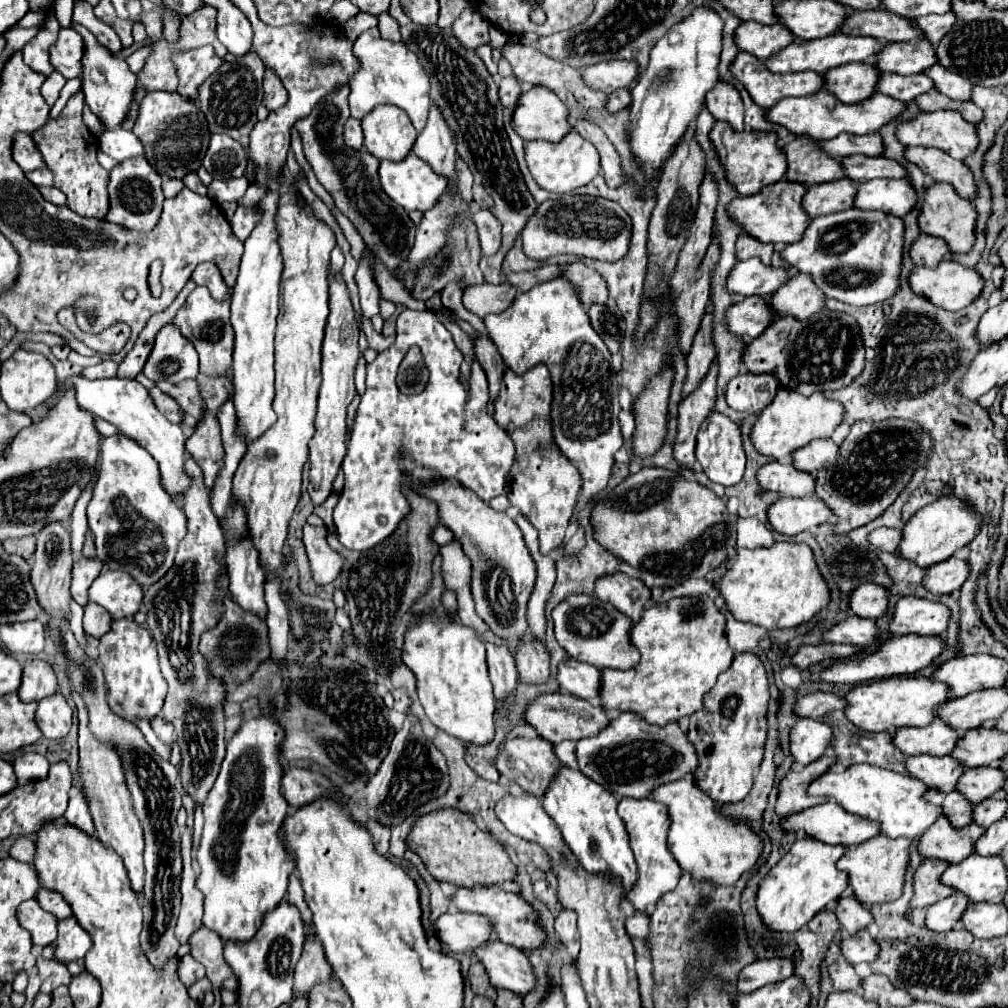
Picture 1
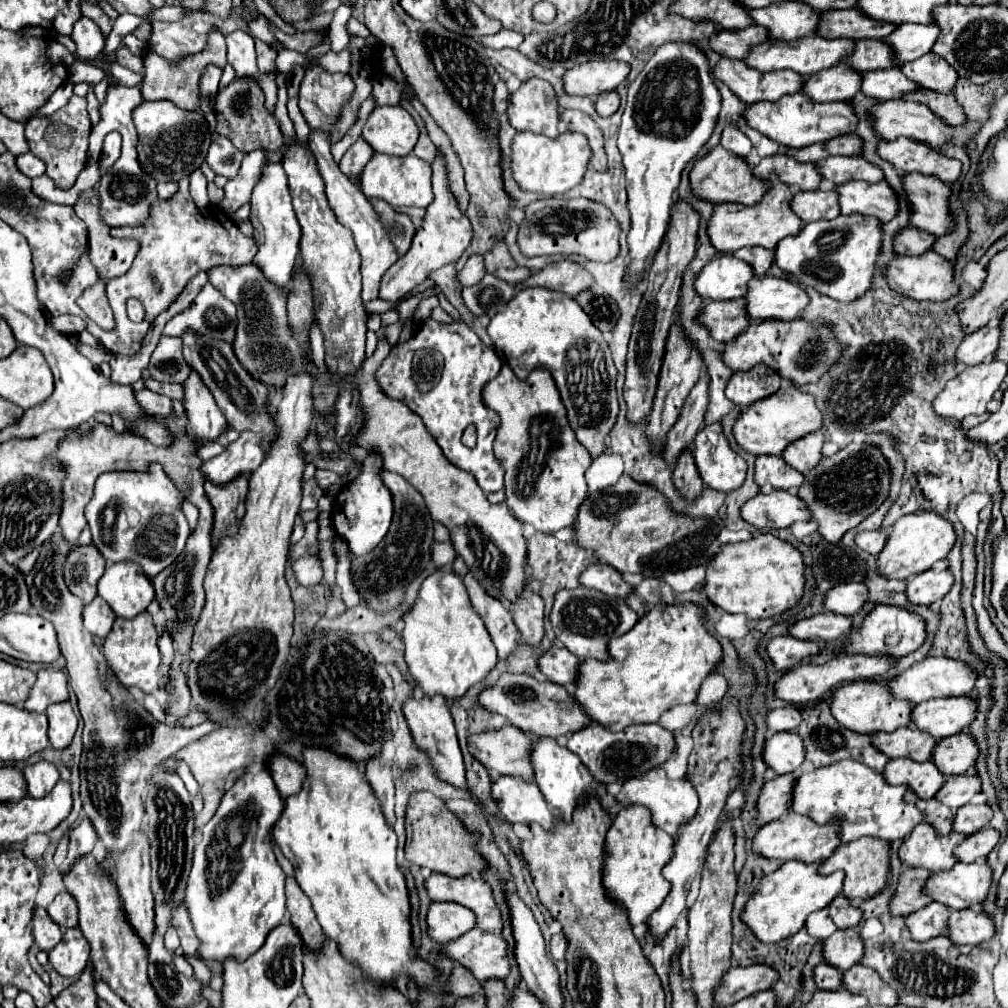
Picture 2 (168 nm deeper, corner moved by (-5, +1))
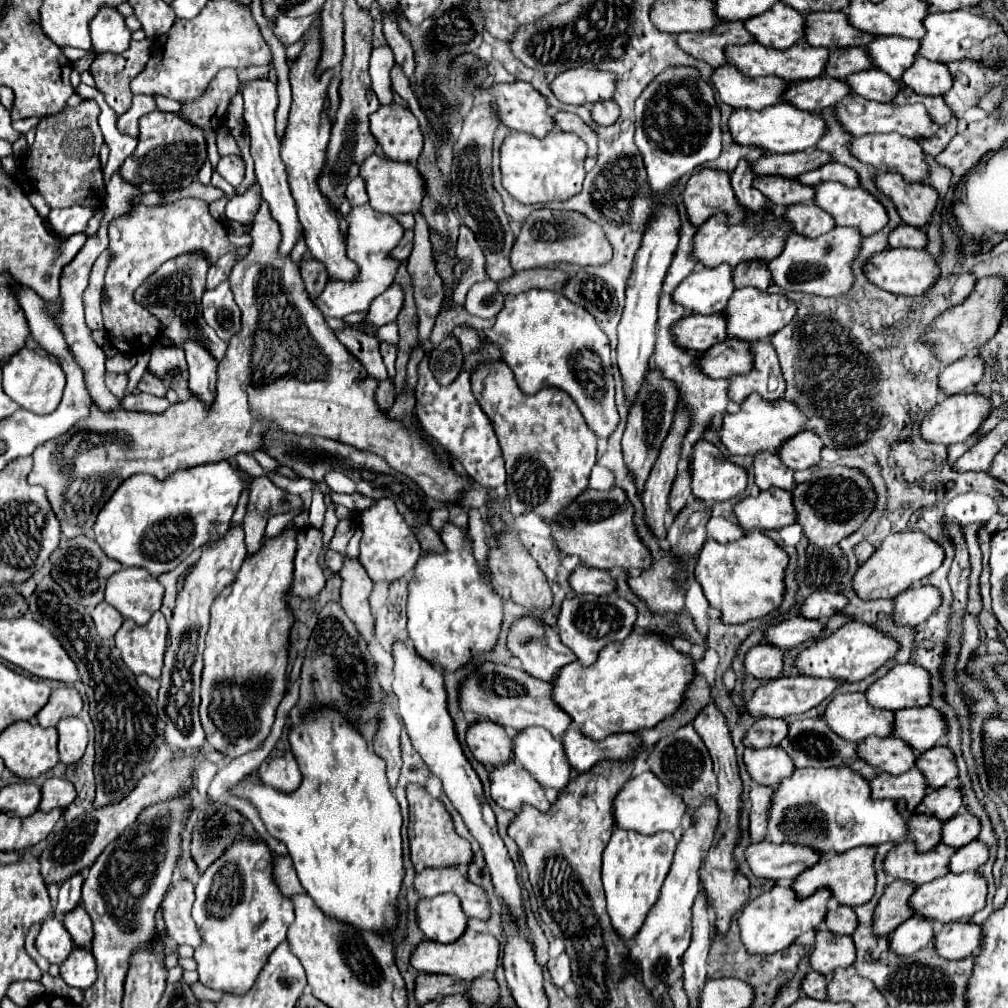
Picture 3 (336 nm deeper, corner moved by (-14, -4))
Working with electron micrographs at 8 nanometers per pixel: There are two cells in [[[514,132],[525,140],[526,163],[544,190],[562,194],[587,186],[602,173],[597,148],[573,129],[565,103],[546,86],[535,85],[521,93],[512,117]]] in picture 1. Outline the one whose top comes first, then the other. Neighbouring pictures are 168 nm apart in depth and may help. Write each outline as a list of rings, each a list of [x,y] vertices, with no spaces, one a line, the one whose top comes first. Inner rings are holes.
[[[546,86],[521,93],[512,117],[514,132],[525,141],[560,142],[573,126],[565,103]]]
[[[571,129],[560,142],[533,140],[525,142],[526,163],[535,182],[544,190],[562,194],[587,186],[597,175],[602,173],[600,156],[597,148],[585,140],[579,132]]]

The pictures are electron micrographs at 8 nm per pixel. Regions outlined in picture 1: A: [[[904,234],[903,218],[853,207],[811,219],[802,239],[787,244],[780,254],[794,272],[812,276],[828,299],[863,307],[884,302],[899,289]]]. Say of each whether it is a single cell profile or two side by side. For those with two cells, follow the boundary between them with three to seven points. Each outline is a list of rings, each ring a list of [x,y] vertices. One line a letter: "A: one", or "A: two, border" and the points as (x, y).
A: one

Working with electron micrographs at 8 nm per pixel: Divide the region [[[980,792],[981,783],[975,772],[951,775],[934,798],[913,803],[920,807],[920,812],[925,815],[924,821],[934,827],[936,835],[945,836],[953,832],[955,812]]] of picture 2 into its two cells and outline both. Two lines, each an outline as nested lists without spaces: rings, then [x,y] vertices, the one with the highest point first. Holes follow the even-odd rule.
[[[975,772],[962,775],[951,775],[943,783],[933,799],[956,812],[959,807],[966,805],[974,795],[981,792],[981,783]]]
[[[928,799],[928,801],[913,801],[920,812],[925,815],[925,822],[936,830],[936,835],[945,836],[953,832],[953,820],[955,812],[949,807],[939,803],[936,799]]]

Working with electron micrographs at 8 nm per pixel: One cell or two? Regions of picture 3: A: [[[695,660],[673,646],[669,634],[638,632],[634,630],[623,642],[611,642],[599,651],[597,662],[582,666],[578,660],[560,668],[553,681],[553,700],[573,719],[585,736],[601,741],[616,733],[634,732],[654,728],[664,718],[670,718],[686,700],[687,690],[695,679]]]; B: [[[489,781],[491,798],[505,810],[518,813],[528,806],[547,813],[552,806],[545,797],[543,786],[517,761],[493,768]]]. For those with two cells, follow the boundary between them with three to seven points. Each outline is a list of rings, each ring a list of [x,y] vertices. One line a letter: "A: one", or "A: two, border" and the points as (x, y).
A: one
B: one

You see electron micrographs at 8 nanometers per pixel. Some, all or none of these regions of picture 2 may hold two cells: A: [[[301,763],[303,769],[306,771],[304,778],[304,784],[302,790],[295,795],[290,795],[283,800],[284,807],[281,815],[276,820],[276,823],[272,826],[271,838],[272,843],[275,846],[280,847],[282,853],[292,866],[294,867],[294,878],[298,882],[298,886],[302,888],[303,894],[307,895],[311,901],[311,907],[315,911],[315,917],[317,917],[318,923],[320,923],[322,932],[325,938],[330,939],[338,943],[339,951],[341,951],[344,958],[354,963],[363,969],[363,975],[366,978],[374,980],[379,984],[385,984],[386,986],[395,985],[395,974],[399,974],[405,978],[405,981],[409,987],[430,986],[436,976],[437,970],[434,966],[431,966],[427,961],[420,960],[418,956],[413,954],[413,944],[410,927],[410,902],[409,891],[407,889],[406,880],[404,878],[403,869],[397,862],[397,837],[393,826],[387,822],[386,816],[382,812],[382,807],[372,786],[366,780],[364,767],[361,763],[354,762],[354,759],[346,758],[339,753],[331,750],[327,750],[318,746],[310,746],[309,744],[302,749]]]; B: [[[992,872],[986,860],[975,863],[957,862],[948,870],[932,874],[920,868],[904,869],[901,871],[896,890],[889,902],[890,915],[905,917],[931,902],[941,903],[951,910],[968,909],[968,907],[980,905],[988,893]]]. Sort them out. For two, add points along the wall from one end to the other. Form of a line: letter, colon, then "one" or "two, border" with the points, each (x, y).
A: one
B: two, border (931, 874), (923, 883), (922, 889), (932, 901)

